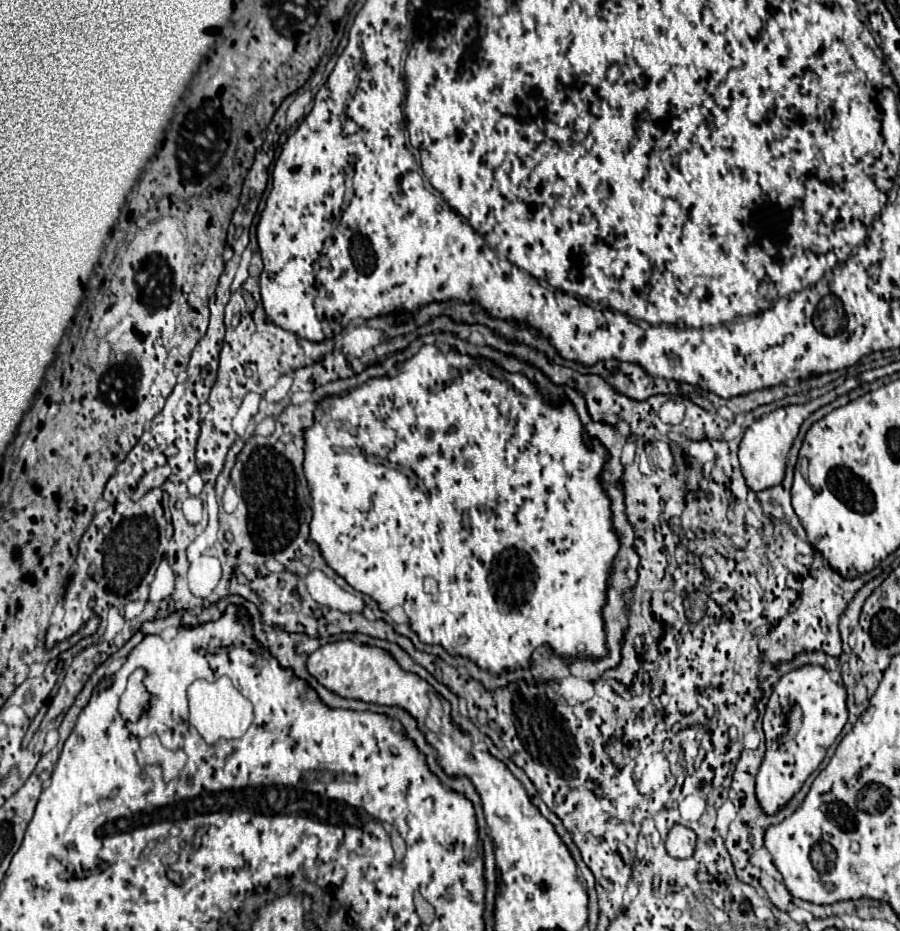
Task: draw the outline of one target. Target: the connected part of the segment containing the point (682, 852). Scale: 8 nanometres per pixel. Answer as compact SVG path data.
M673 825L667 839L665 839L665 849L671 857L677 859L687 859L693 855L695 849L695 833L683 825Z

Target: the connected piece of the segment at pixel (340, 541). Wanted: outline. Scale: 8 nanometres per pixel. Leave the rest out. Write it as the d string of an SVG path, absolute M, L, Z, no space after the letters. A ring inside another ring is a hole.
M423 345L411 359L397 365L399 371L393 377L373 377L343 397L325 397L319 401L315 409L315 423L303 429L303 471L313 501L309 537L319 547L327 565L355 591L371 597L381 611L389 613L395 605L403 605L411 629L423 643L441 645L449 655L465 657L479 669L489 671L493 677L499 677L503 671L531 667L531 655L541 645L549 645L553 655L567 657L569 661L579 657L593 661L607 657L609 651L605 639L603 607L607 605L607 581L611 579L613 561L619 551L619 535L613 527L611 499L607 497L605 485L601 481L609 461L609 451L599 439L591 439L591 443L585 441L585 427L567 397L563 397L561 403L549 403L537 385L531 383L523 373L503 371L491 359L461 355L457 349L441 353L437 345ZM459 637L465 637L467 641L459 645ZM583 643L585 649L579 653L577 647L583 647Z

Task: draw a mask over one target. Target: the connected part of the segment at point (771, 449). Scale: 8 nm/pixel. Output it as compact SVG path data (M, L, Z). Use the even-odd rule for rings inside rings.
M845 385L809 401L809 403L803 403L803 405L787 405L787 407L779 407L767 415L763 415L761 419L757 419L755 423L751 423L751 427L745 431L743 439L741 439L741 445L739 445L739 461L741 461L741 471L743 471L743 477L747 481L747 485L753 489L753 491L761 491L761 489L767 489L767 487L773 487L777 483L783 481L783 475L785 475L785 461L787 461L787 453L791 449L791 443L793 439L797 437L799 433L799 427L801 423L813 413L817 411L819 407L831 403L837 395L843 395L847 393L849 389Z

